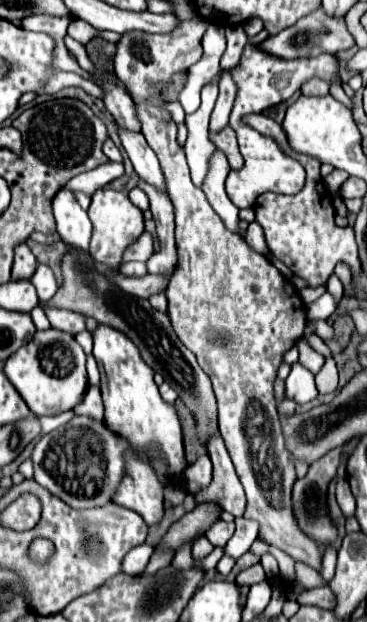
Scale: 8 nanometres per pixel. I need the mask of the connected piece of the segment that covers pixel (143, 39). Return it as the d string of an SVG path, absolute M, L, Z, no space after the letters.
M196 16L192 20L180 22L180 26L172 34L144 34L144 32L128 32L118 42L118 52L114 58L114 72L116 76L130 88L134 100L136 100L136 112L142 124L142 134L150 148L156 152L162 172L168 182L168 192L174 204L174 216L176 216L176 248L178 248L178 268L168 284L166 296L168 296L168 316L172 322L172 328L180 342L194 352L200 368L210 376L214 394L218 400L218 424L220 434L224 438L224 444L228 448L228 454L234 462L236 474L246 490L248 508L246 518L260 522L260 534L266 542L272 546L284 550L294 560L300 560L314 570L322 568L322 554L306 534L300 534L300 528L296 526L296 520L292 518L292 484L296 480L294 470L294 458L286 448L280 416L276 412L276 398L274 398L274 378L278 372L278 366L284 360L284 354L300 340L306 328L306 306L302 304L300 296L294 296L294 286L288 286L284 276L278 272L268 258L252 252L242 236L230 232L224 226L221 218L210 206L204 192L192 184L190 170L186 164L186 156L182 146L176 142L176 124L170 118L168 112L160 108L164 102L160 96L160 90L168 86L168 80L172 74L186 72L192 64L196 64L202 58L202 46L200 40L208 28L208 20Z

